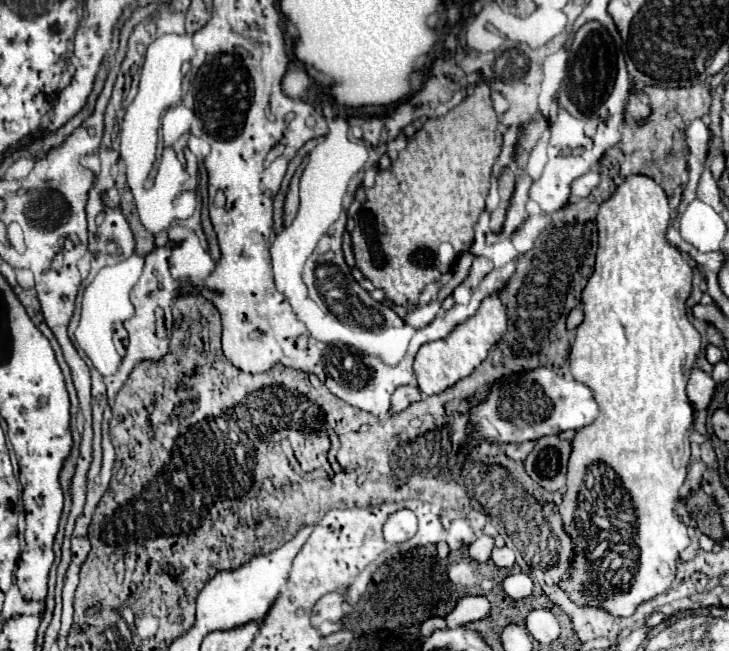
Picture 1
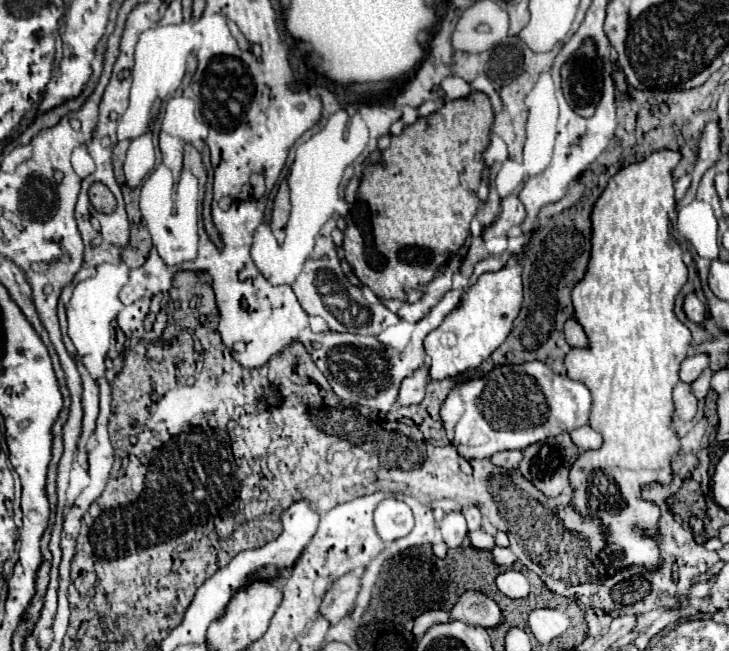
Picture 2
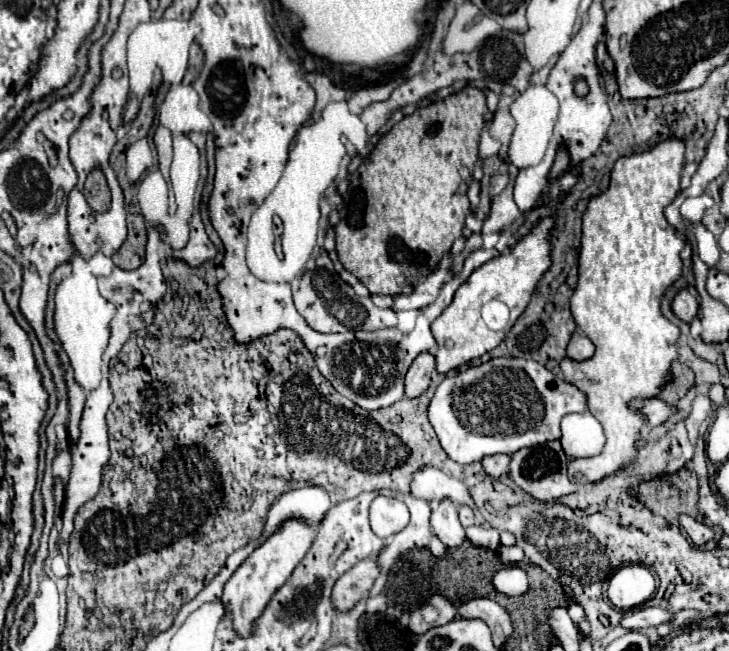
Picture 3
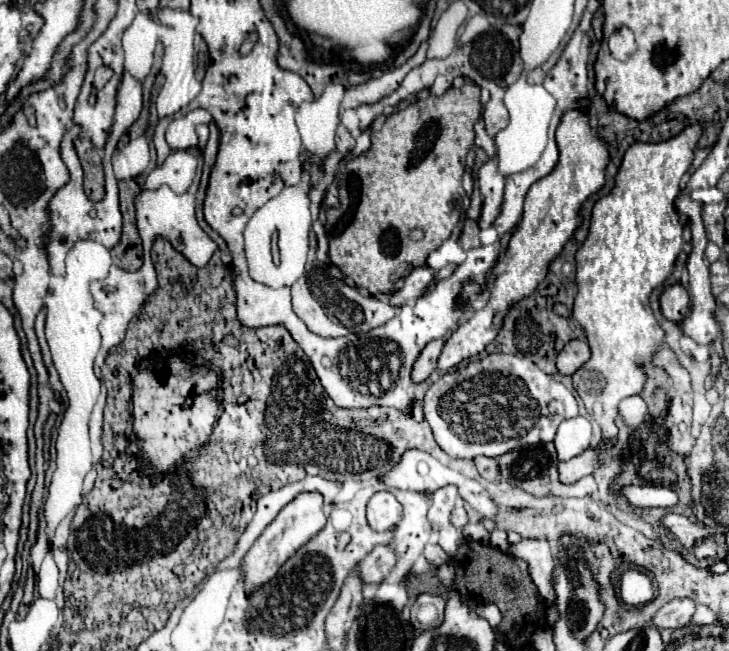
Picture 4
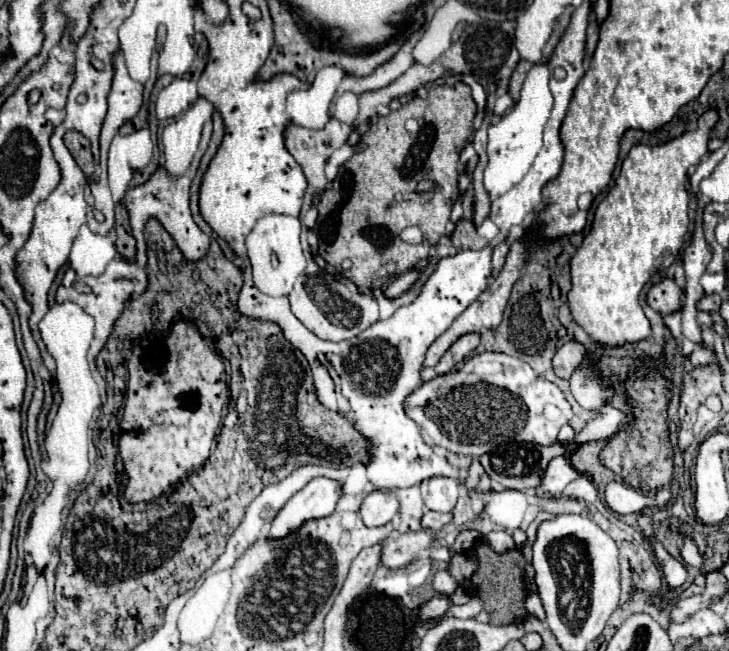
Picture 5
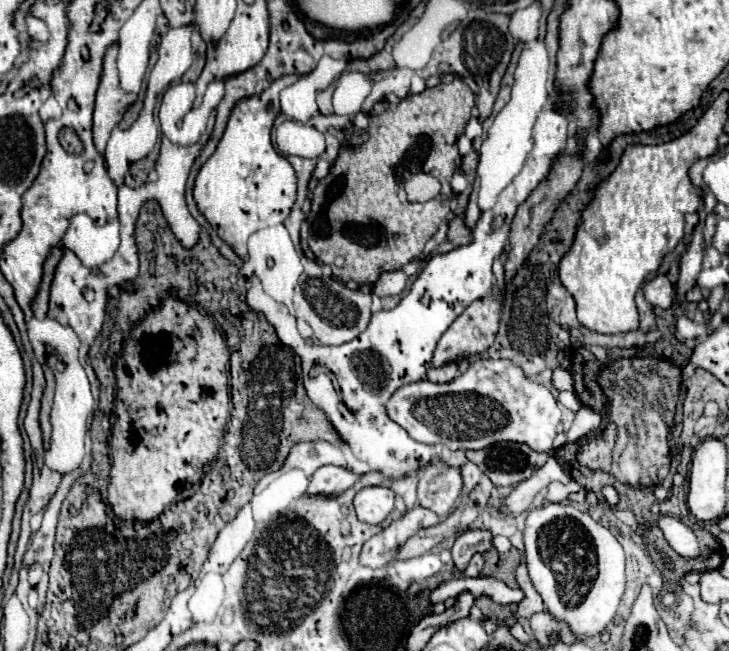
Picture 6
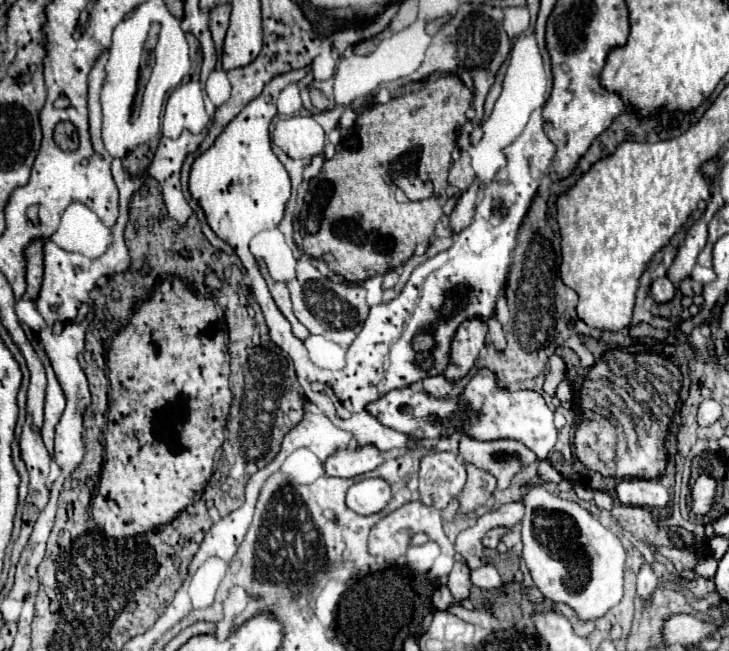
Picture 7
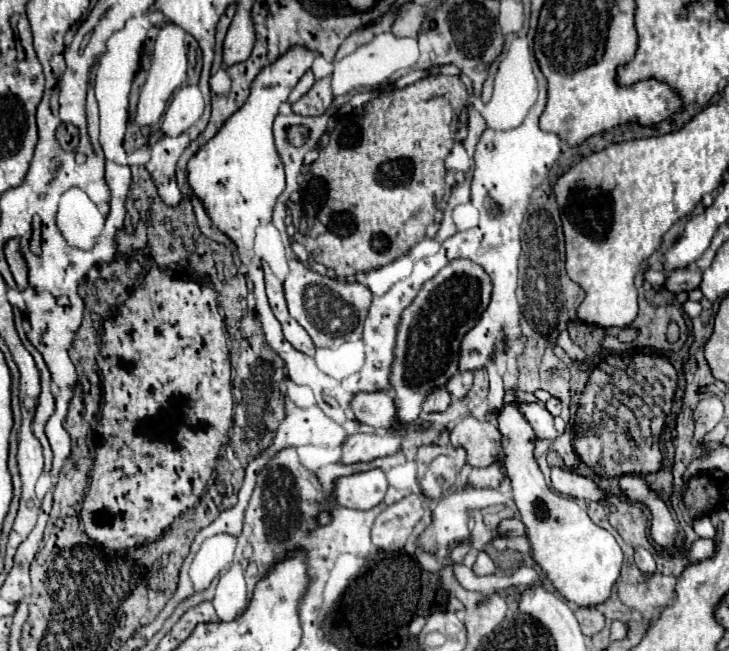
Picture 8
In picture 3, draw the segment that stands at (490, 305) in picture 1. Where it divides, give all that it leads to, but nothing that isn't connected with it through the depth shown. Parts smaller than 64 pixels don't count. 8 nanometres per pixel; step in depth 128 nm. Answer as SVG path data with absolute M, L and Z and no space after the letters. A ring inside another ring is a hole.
M556 200L550 202L550 214L538 222L538 226L524 236L508 254L502 254L498 258L492 258L484 266L472 272L472 276L456 290L452 304L432 322L432 334L434 340L438 342L438 352L436 352L436 370L440 374L446 374L452 368L458 368L462 364L468 364L486 352L494 350L510 330L510 326L516 322L516 318L524 312L528 306L532 286L538 284L542 274L550 266L550 230L554 226L554 212L556 212ZM490 300L502 300L510 308L510 320L504 330L490 330L484 326L480 310L486 302Z

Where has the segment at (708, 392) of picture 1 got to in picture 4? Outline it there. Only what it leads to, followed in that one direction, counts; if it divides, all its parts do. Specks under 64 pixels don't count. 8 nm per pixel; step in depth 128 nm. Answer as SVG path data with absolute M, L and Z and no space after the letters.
M628 396L620 402L620 416L626 424L630 426L642 426L650 414L648 414L648 404L640 396Z

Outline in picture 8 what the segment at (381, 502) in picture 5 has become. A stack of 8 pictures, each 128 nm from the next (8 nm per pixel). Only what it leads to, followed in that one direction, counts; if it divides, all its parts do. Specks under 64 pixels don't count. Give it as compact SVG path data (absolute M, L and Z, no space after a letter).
M374 468L370 472L360 472L344 476L336 482L336 502L344 508L370 510L384 500L388 482L382 470Z

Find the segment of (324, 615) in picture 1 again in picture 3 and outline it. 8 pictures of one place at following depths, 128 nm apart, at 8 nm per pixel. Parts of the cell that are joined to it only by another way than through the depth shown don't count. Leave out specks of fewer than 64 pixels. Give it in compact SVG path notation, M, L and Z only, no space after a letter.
M362 560L352 570L348 570L332 588L332 606L340 612L348 612L356 606L358 600L366 598L380 568L376 560Z

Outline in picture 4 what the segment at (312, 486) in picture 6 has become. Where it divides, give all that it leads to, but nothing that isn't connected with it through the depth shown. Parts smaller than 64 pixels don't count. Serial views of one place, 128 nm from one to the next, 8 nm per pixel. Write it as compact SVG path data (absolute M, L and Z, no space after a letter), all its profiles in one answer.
M318 492L300 494L290 504L286 504L242 560L244 590L248 592L248 596L256 588L260 588L260 584L266 584L268 580L272 580L278 574L278 570L282 568L282 564L286 560L290 560L304 544L308 544L308 540L312 536L316 536L316 532L320 532L324 528L324 524L326 524L326 516L322 512L322 496Z

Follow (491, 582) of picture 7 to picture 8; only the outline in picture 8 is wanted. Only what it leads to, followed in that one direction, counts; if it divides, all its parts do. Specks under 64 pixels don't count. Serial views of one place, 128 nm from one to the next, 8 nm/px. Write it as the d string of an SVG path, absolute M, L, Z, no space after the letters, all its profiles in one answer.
M480 552L478 554L478 558L476 558L474 566L472 566L472 570L476 576L490 576L490 574L494 574L496 564L490 560L490 556L488 558L486 556L488 556L486 552Z

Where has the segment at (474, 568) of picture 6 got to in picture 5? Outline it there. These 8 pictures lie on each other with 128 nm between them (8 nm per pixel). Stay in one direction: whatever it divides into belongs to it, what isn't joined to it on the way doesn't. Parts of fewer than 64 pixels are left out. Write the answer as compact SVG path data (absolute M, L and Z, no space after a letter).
M456 554L450 560L450 570L452 570L454 578L458 582L462 582L462 580L470 578L472 572L477 570L477 562L475 559L464 554Z

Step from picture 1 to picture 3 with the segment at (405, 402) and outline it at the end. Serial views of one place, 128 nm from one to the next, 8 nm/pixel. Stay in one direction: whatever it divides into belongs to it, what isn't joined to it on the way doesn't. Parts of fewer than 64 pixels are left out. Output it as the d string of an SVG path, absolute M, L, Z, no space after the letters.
M420 354L412 362L412 366L406 374L406 382L404 382L404 392L408 398L418 398L428 390L430 374L434 372L434 366L436 366L436 362L434 362L434 356L430 356L430 354Z

